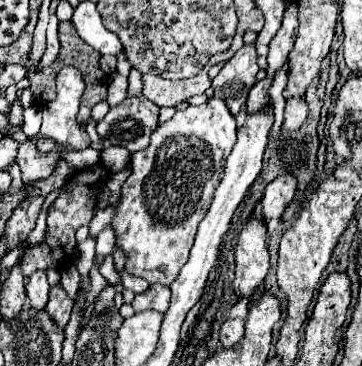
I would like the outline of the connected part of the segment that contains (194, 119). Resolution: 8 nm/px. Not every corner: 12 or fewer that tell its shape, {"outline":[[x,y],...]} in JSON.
{"outline":[[224,100],[132,156],[112,228],[126,272],[170,286],[236,138]]}

